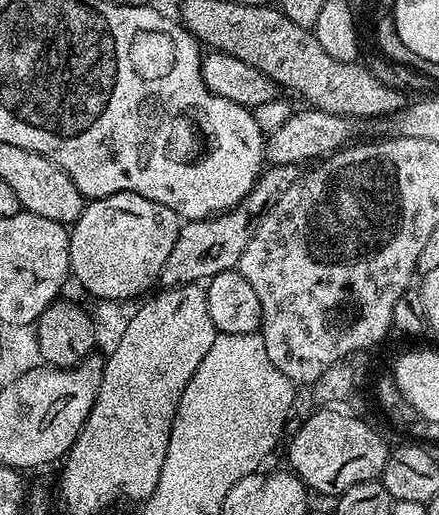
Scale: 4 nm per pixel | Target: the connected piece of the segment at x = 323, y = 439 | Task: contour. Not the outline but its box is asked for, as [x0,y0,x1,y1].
[286,409,388,497]

